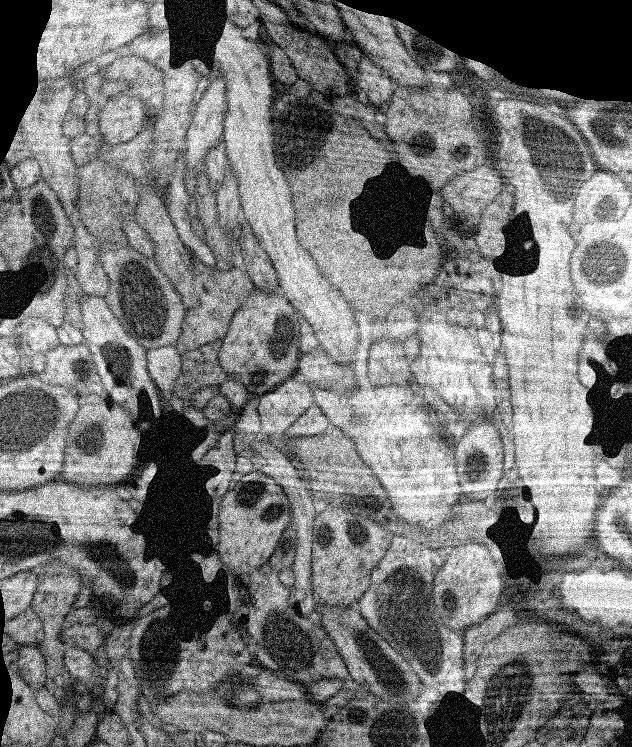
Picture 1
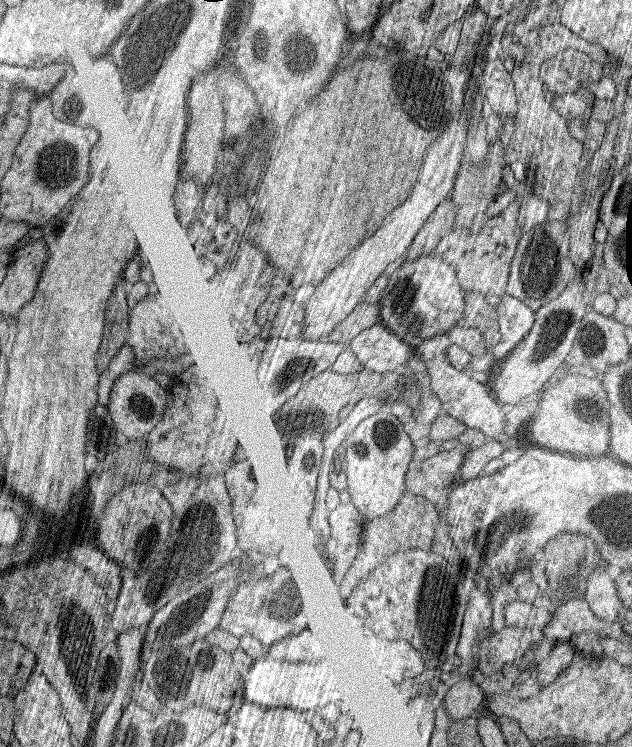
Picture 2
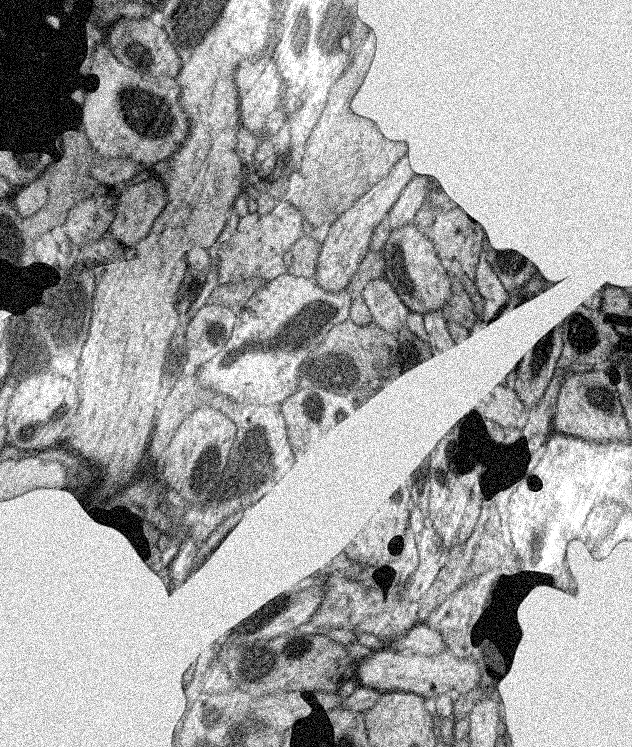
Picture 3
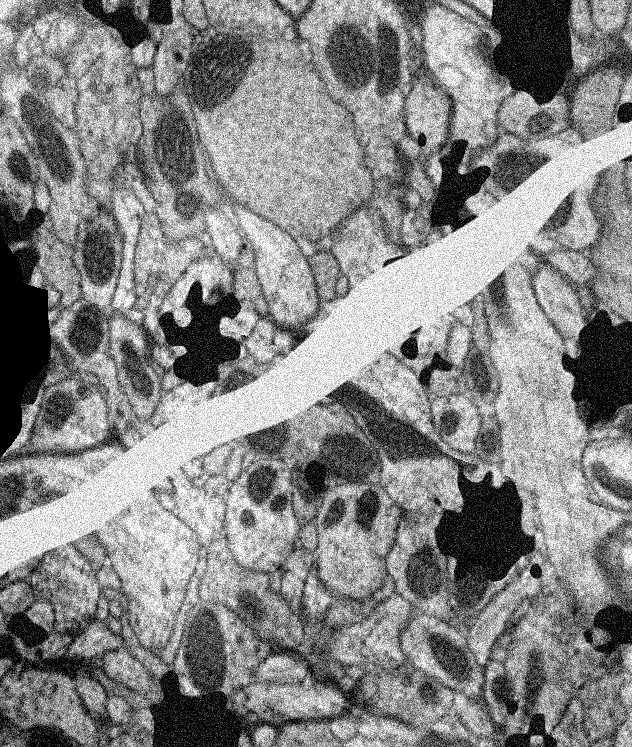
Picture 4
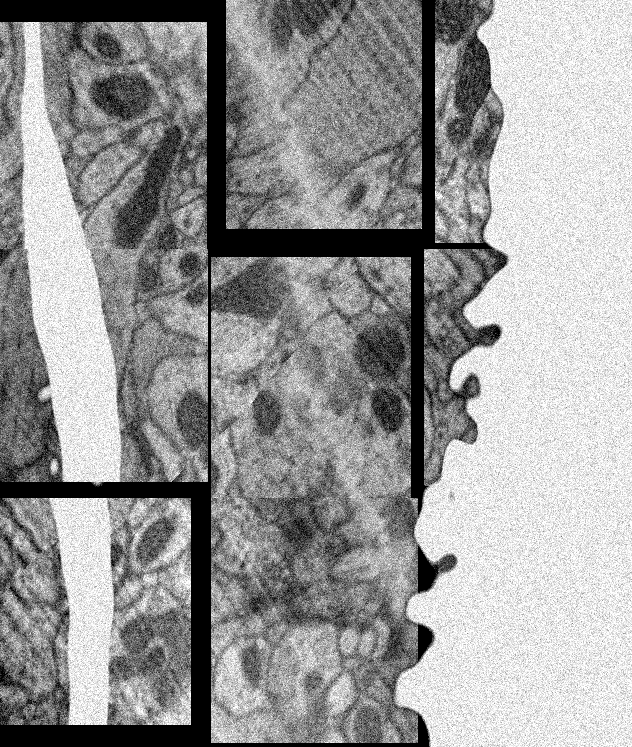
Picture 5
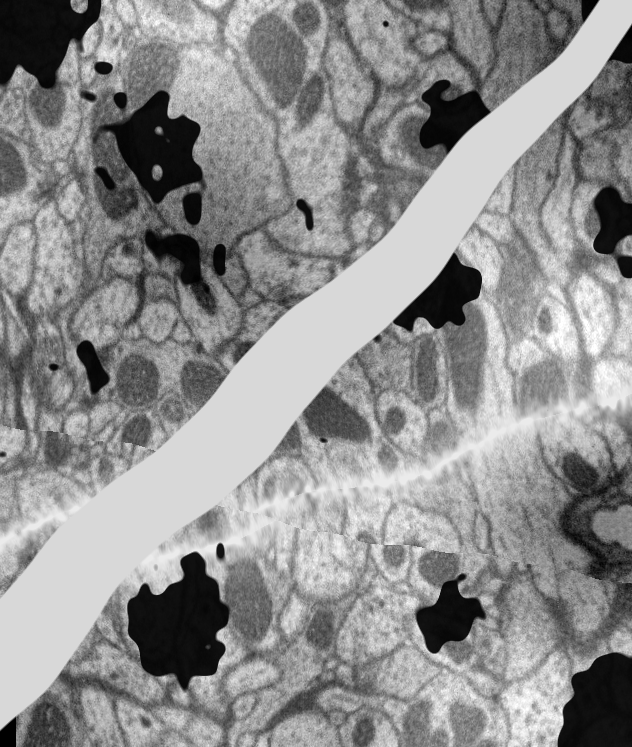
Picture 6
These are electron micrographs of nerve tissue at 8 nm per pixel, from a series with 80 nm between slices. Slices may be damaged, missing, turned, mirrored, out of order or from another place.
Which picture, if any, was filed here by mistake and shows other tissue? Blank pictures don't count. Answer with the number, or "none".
none

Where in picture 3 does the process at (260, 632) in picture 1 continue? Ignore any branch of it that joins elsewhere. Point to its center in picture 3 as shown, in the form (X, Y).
(388, 611)

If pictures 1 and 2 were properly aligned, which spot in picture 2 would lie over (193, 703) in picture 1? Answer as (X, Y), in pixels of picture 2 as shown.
(403, 650)

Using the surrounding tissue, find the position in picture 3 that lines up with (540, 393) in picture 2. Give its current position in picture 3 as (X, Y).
(553, 385)

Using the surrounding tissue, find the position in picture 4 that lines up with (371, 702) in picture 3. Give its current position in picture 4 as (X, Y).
(335, 732)

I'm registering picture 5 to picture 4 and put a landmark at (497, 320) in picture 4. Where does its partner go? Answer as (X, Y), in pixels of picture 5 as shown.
(155, 199)

